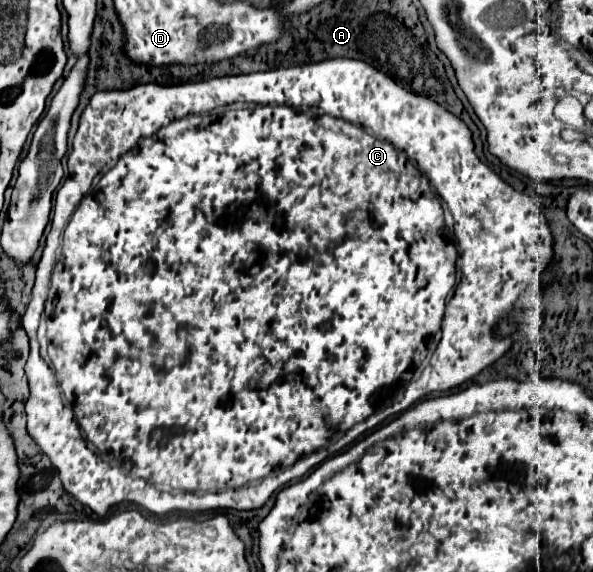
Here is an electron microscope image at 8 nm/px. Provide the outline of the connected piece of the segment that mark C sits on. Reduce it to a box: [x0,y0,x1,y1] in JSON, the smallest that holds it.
[22,58,554,516]

